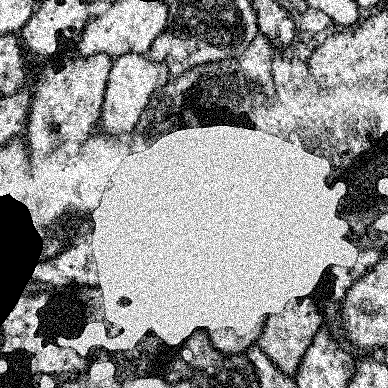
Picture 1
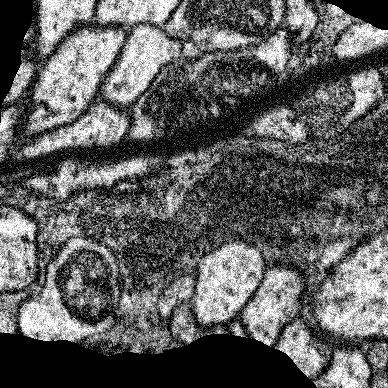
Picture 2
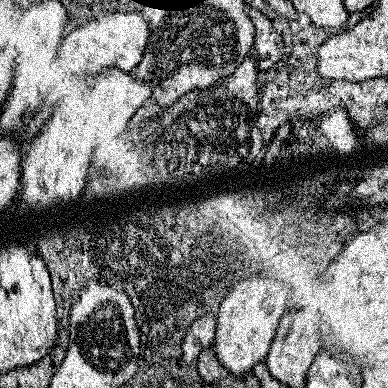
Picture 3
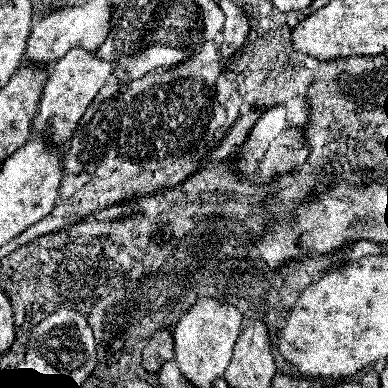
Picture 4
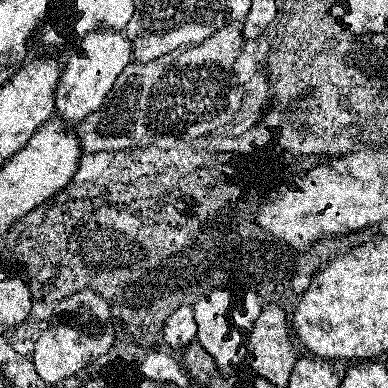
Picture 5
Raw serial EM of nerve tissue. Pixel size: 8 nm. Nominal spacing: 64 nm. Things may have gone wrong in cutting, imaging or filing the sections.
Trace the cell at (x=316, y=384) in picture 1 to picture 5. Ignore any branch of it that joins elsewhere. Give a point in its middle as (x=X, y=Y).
(x=312, y=380)

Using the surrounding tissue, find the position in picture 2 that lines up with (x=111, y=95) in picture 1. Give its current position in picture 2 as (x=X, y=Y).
(x=128, y=60)

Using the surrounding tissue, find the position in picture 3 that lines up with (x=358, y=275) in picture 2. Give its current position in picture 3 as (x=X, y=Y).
(x=360, y=271)

